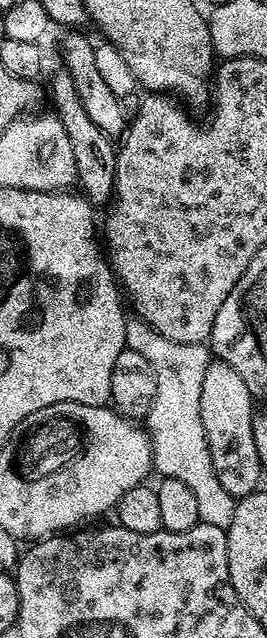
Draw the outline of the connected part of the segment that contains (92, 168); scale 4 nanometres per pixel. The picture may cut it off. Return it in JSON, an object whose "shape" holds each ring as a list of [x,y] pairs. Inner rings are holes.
{"shape":[[[59,67],[59,70],[51,77],[51,93],[49,89],[49,99],[55,103],[54,112],[61,119],[61,123],[65,127],[65,135],[67,136],[67,144],[73,151],[73,163],[77,163],[77,185],[82,194],[91,202],[92,206],[106,206],[115,195],[115,168],[117,167],[117,145],[106,128],[97,123],[93,123],[93,119],[89,119],[89,115],[85,115],[85,107],[79,98],[77,91],[77,83],[73,83],[73,75],[66,67]]]}

